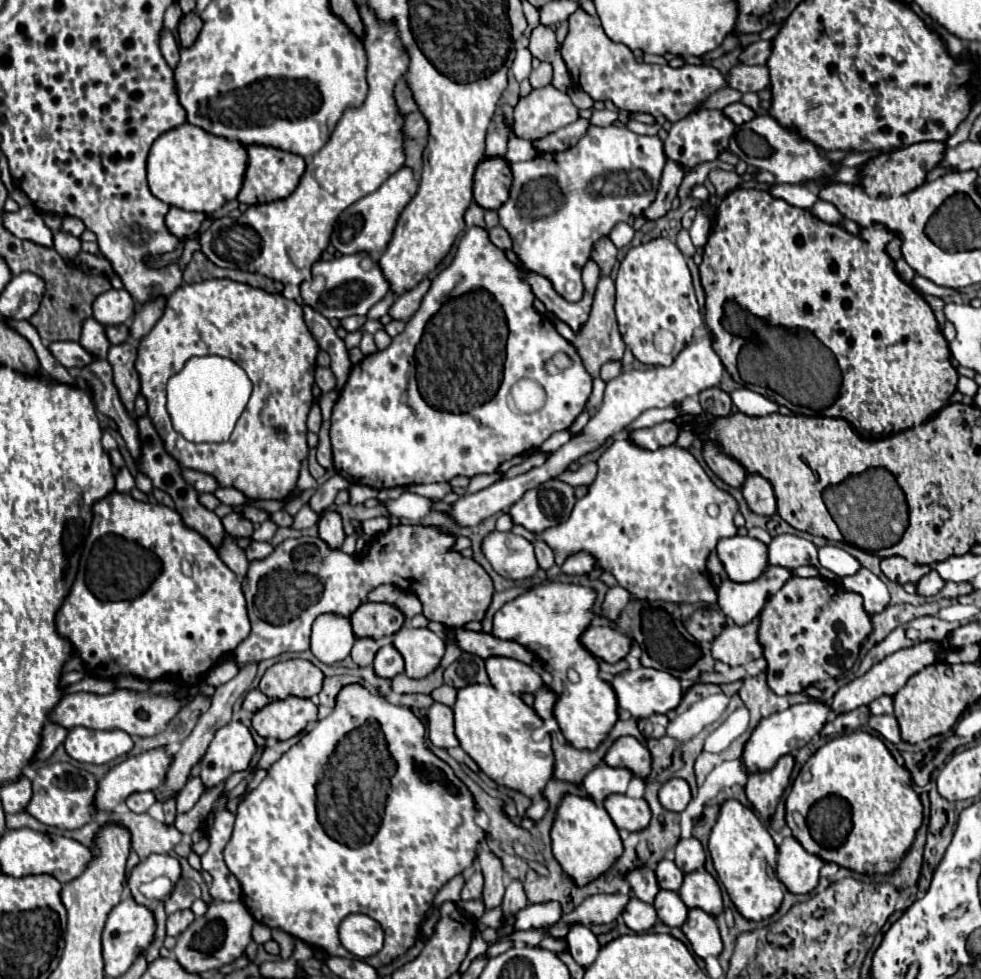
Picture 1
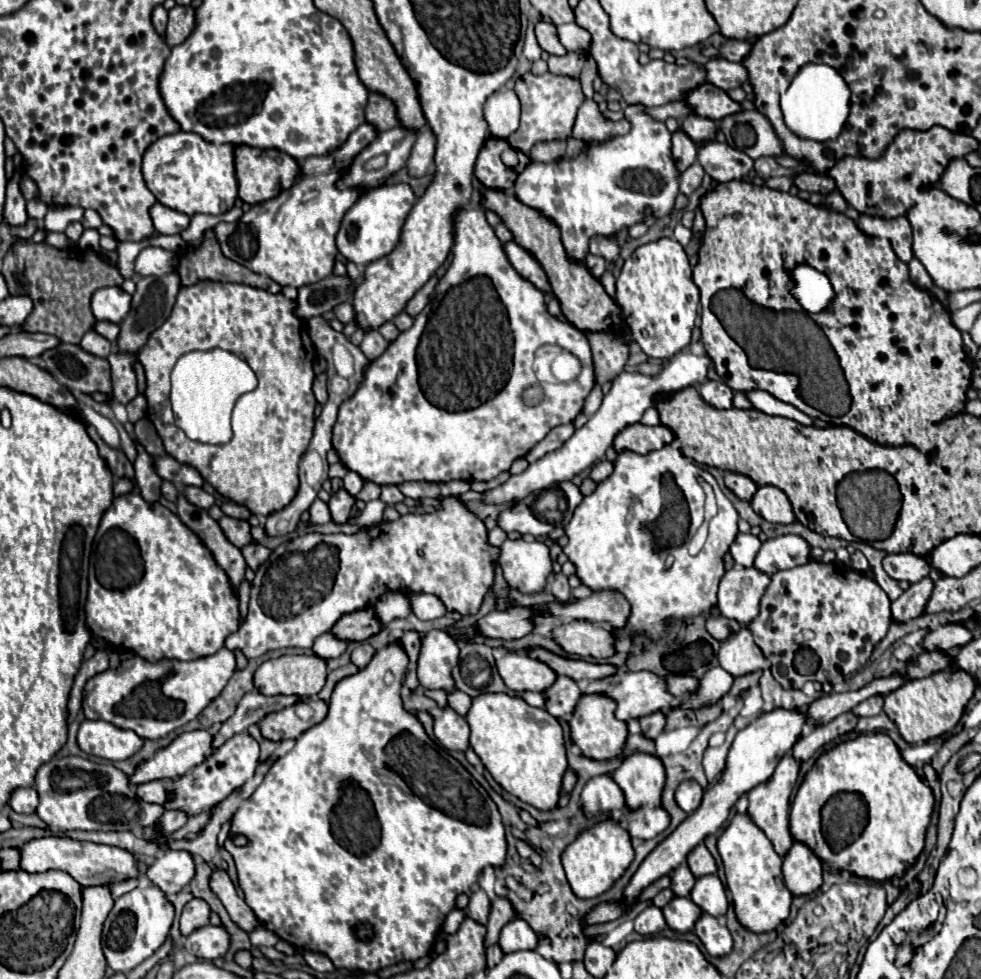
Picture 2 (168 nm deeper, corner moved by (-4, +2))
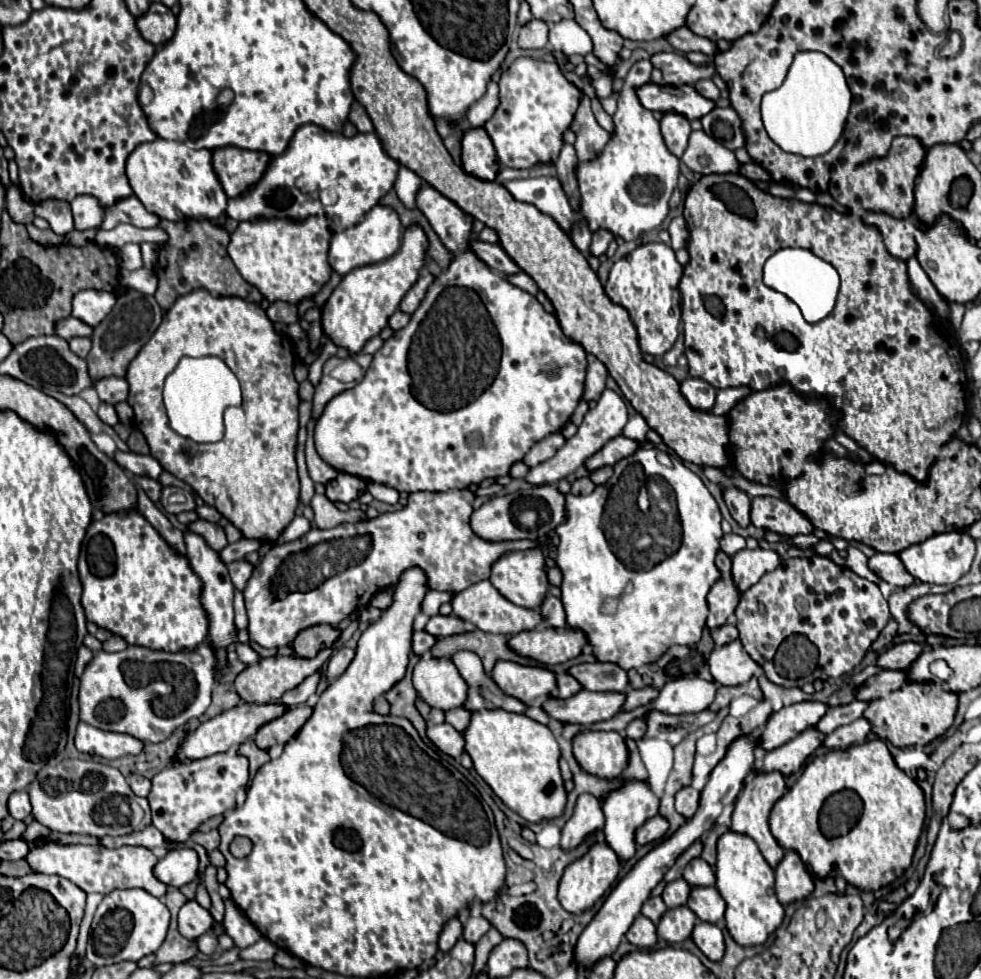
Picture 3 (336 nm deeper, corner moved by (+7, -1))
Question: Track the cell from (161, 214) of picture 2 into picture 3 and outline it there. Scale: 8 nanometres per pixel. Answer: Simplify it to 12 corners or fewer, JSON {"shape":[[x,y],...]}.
{"shape":[[131,195],[105,209],[101,229],[119,223],[157,227],[159,217],[149,213]]}

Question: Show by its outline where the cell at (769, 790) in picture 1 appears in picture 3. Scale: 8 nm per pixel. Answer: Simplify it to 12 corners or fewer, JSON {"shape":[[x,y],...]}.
{"shape":[[755,775],[737,797],[731,831],[751,837],[773,869],[785,849],[769,831],[769,811],[785,777]]}

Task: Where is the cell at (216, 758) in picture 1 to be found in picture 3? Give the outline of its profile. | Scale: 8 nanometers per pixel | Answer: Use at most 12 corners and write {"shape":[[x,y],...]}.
{"shape":[[235,751],[153,777],[153,825],[187,843],[235,807],[247,759]]}

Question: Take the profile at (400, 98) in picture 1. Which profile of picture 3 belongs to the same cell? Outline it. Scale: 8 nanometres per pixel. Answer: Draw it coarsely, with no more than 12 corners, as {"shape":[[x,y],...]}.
{"shape":[[357,101],[351,105],[349,121],[361,133],[373,131],[369,115]]}

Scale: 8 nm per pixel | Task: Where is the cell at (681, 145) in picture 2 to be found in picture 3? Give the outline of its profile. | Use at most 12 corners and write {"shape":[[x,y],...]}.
{"shape":[[663,115],[661,133],[681,157],[691,133],[685,115]]}

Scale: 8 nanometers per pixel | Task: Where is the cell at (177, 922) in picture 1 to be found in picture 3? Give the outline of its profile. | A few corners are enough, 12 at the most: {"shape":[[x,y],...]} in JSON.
{"shape":[[197,901],[179,911],[179,931],[197,939],[213,927],[211,913]]}

